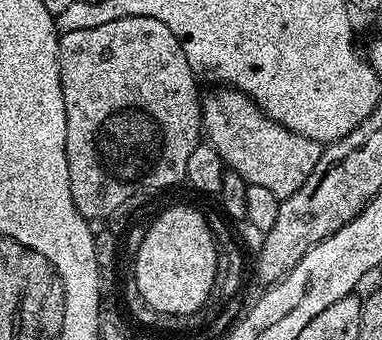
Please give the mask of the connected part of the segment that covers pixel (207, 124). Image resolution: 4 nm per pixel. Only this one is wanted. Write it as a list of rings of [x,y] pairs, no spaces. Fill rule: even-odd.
[[[224,87],[210,92],[212,93],[205,94],[202,100],[203,130],[209,144],[220,154],[223,164],[229,170],[238,173],[247,184],[265,187],[268,191],[272,191],[280,201],[295,194],[319,162],[323,150],[321,144],[276,123],[267,117],[250,97],[236,89]]]

